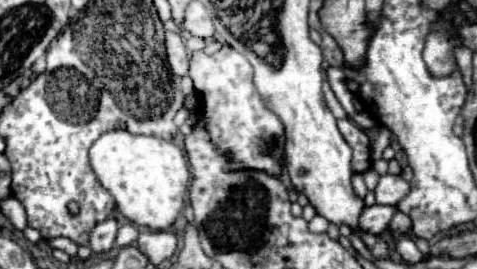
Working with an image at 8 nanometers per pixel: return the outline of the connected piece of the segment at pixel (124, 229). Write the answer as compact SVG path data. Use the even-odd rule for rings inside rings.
M122 225L118 229L118 235L116 235L116 245L118 247L128 247L128 245L136 243L138 235L140 235L138 227L134 227L134 225Z

